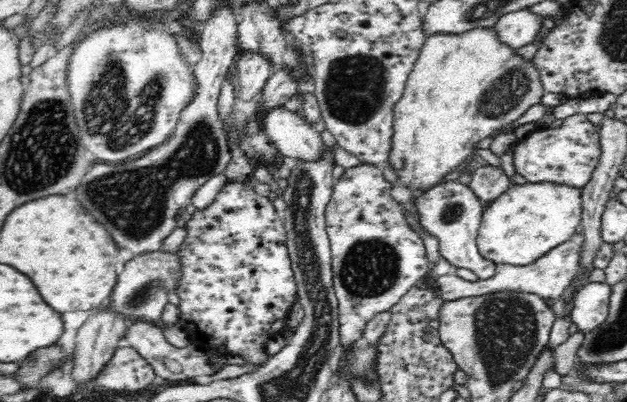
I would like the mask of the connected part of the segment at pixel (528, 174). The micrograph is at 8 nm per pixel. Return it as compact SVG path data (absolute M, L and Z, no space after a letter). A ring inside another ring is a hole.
M571 115L559 127L540 126L520 139L514 145L512 153L518 175L525 177L530 183L566 185L581 190L590 181L602 155L599 132L586 116Z

